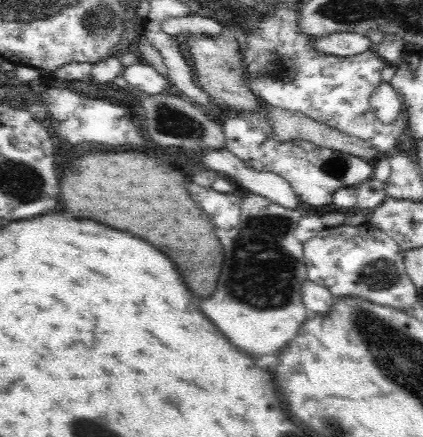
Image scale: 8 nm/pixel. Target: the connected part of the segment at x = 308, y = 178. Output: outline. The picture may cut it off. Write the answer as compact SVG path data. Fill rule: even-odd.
M248 110L243 114L233 113L222 124L225 146L257 172L272 172L290 184L299 203L312 208L332 203L332 194L348 186L365 182L374 171L373 163L357 156L339 153L301 139L279 141L273 127L267 122L265 113Z

